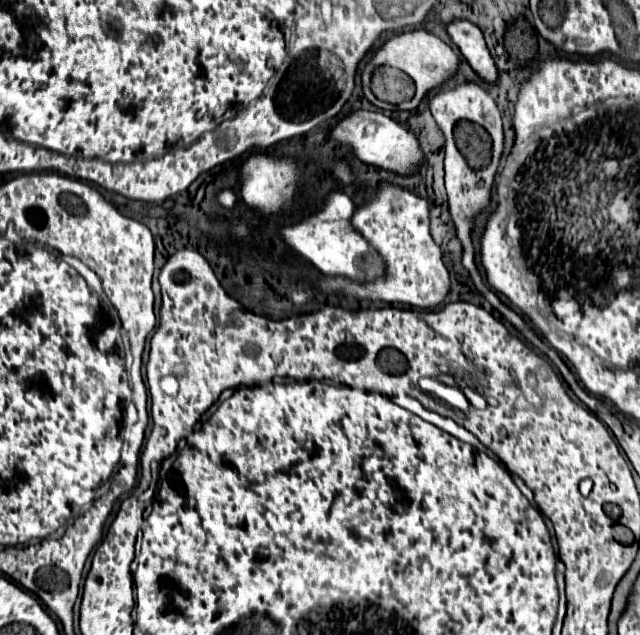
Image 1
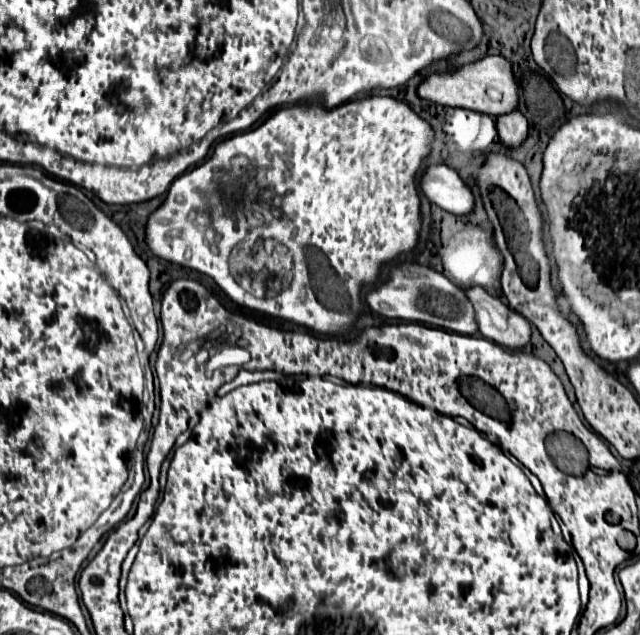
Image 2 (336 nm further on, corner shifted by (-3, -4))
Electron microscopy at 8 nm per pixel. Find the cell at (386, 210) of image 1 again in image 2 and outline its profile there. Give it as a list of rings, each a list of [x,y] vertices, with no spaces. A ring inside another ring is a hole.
[[[481,287],[465,289],[465,293],[475,307],[477,325],[485,339],[509,349],[523,349],[529,343],[531,325],[523,315],[509,309]]]

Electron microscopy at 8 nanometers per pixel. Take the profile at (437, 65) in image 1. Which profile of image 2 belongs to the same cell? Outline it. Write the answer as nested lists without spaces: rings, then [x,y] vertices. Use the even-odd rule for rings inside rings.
[[[485,57],[471,65],[461,67],[455,73],[433,73],[419,85],[419,97],[431,99],[439,105],[473,109],[487,115],[507,115],[519,107],[519,85],[515,81],[511,63],[503,57]]]

